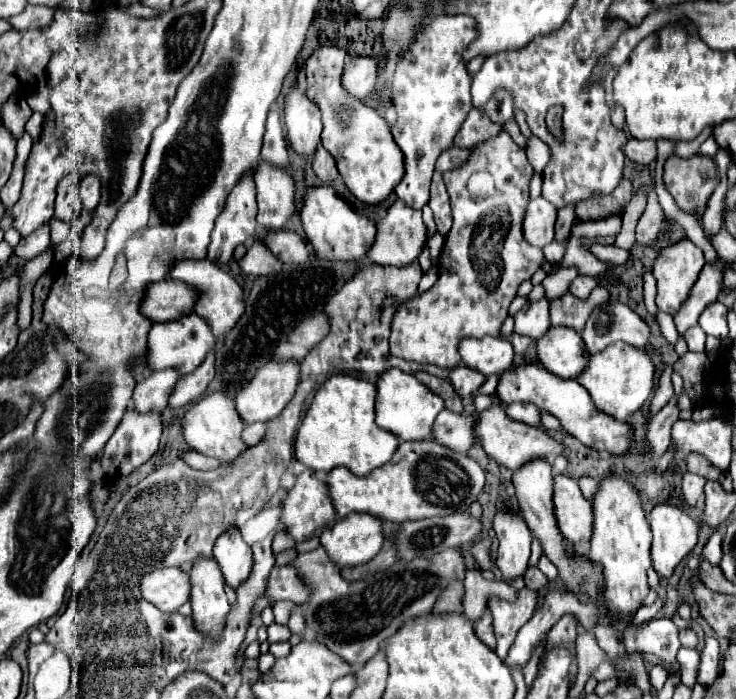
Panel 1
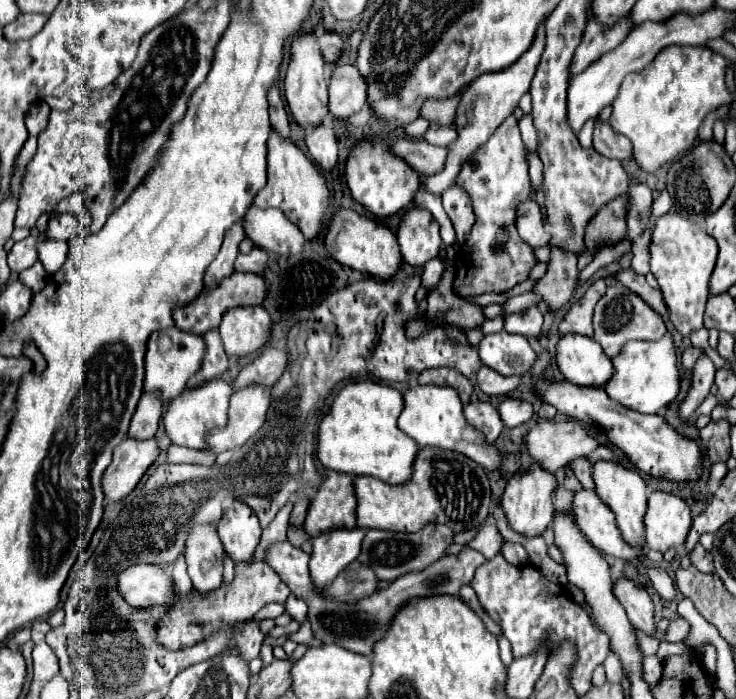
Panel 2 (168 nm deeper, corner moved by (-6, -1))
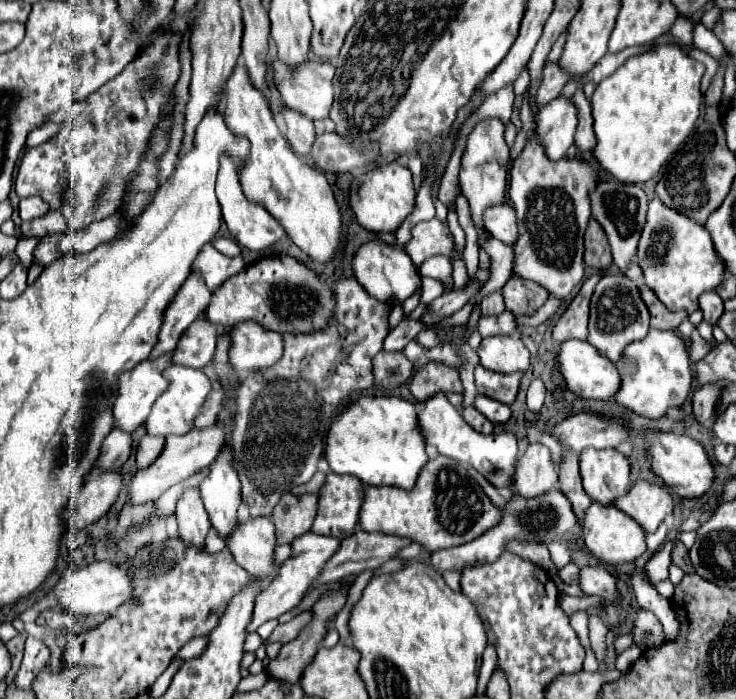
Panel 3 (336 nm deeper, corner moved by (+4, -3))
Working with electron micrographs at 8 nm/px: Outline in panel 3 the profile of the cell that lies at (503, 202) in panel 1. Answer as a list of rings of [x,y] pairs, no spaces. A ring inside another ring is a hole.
[[[484,119],[480,121],[466,141],[466,151],[462,155],[460,165],[460,189],[462,195],[468,199],[470,213],[474,227],[478,231],[478,245],[482,245],[486,237],[486,229],[482,229],[482,213],[490,205],[504,203],[506,185],[508,185],[508,169],[510,169],[510,147],[504,139],[504,123],[498,119]]]

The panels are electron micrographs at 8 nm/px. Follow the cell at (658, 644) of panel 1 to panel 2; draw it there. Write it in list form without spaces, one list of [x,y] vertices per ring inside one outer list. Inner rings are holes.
[[[618,579],[612,583],[612,593],[620,601],[620,605],[626,609],[626,615],[630,623],[636,629],[642,629],[650,635],[654,635],[654,605],[650,595],[644,587],[630,579]]]

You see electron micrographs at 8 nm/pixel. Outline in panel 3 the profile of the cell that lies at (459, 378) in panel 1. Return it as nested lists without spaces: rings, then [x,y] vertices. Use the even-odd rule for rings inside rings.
[[[478,365],[474,375],[476,375],[476,389],[480,395],[496,399],[500,403],[508,403],[508,405],[516,399],[522,373],[502,375],[502,373],[494,373]]]

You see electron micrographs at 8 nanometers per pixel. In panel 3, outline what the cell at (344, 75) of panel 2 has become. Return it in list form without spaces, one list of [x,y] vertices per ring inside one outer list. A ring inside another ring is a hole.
[[[272,61],[272,69],[274,69],[274,83],[280,89],[282,103],[286,107],[298,109],[302,115],[306,115],[312,121],[330,117],[330,105],[334,95],[334,67],[330,63],[308,61],[306,65],[302,65],[302,69],[292,71],[290,67],[286,69],[286,65],[280,61]]]

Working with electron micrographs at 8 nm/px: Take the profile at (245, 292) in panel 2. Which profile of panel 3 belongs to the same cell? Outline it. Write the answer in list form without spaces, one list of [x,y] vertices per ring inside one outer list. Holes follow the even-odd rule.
[[[288,255],[264,257],[242,273],[224,281],[206,307],[206,319],[214,325],[232,327],[240,321],[258,321],[278,333],[310,333],[322,329],[334,309],[334,297],[318,279],[318,273]]]

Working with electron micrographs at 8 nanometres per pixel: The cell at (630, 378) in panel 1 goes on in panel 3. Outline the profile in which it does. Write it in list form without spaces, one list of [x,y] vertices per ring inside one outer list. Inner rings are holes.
[[[650,329],[646,339],[634,341],[624,349],[622,359],[616,363],[616,367],[620,371],[622,383],[618,395],[614,395],[614,401],[634,411],[636,415],[660,419],[670,407],[680,407],[688,397],[692,383],[692,367],[686,345],[676,331]]]

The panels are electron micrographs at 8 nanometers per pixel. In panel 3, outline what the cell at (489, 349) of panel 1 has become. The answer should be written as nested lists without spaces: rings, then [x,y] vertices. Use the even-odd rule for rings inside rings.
[[[486,337],[482,339],[476,353],[480,357],[480,365],[496,373],[526,371],[530,365],[530,353],[520,337]]]

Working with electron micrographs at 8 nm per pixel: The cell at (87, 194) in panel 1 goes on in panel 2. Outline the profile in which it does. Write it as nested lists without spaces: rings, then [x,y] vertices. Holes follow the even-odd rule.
[[[76,193],[76,195],[70,195],[66,199],[62,199],[56,207],[54,207],[54,215],[62,215],[62,213],[72,213],[78,217],[78,221],[88,229],[90,227],[90,221],[92,217],[88,215],[88,209],[84,207],[84,195]]]

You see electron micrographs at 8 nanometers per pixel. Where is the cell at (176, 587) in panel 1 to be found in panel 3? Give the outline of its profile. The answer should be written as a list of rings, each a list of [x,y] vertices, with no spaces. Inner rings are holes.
[[[92,561],[84,567],[72,567],[64,573],[64,577],[54,587],[58,603],[66,607],[72,615],[76,615],[77,626],[92,627],[105,620],[107,616],[116,613],[118,607],[132,599],[132,581],[130,571],[122,565],[110,561]]]

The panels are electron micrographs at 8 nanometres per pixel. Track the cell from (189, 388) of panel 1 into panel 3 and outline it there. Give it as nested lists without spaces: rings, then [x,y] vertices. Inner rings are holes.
[[[200,315],[186,329],[186,333],[182,333],[174,353],[174,363],[204,369],[214,359],[216,341],[218,341],[218,329]]]

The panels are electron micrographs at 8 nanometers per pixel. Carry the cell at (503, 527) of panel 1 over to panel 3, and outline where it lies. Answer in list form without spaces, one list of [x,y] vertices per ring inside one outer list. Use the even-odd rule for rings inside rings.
[[[530,443],[528,451],[518,459],[510,483],[512,495],[534,499],[548,493],[558,483],[558,471],[550,459],[550,451],[540,443]]]

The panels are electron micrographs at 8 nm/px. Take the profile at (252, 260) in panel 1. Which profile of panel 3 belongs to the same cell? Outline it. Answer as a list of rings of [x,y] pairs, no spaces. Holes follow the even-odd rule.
[[[210,243],[200,251],[198,259],[192,265],[194,269],[202,271],[206,285],[210,291],[218,289],[228,277],[240,273],[244,269],[244,259],[242,255],[238,257],[226,257],[220,251],[216,251]]]

